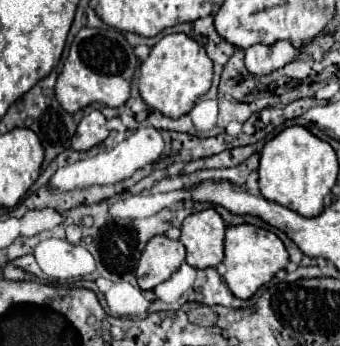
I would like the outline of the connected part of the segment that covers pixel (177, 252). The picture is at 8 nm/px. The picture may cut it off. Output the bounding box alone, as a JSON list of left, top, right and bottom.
[137,236,185,290]

